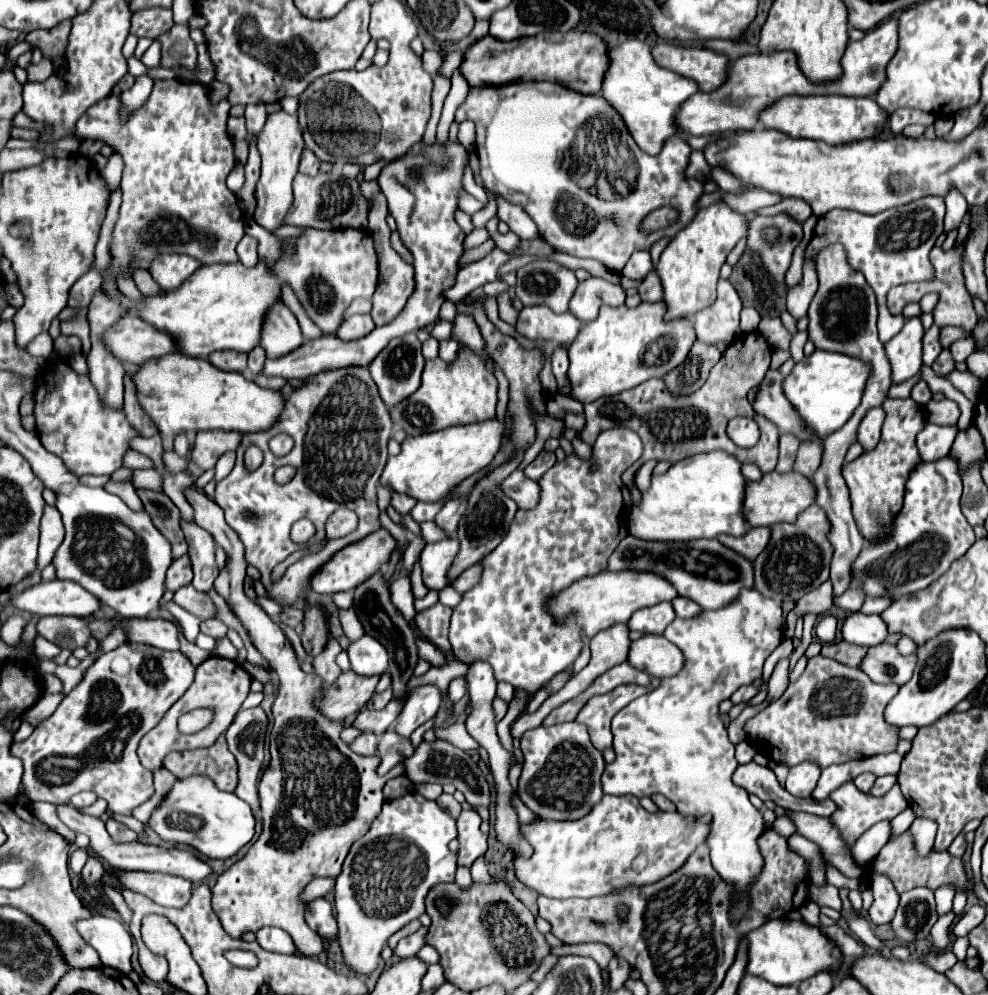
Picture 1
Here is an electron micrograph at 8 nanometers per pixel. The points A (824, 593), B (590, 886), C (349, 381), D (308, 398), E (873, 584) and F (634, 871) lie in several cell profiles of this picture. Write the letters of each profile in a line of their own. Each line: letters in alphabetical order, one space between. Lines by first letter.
A
B F
C D
E

